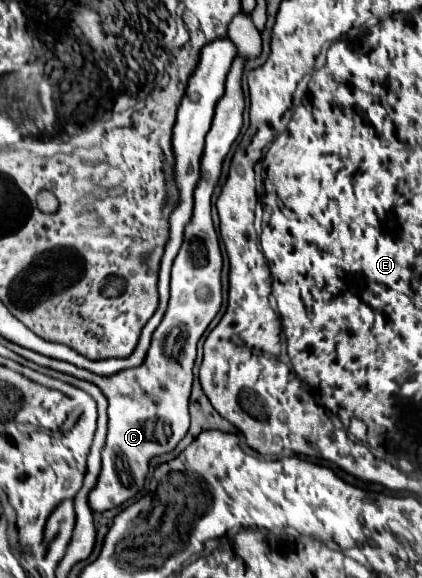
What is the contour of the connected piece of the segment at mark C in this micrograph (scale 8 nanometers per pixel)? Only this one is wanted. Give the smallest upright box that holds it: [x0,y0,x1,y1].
[82,56,244,512]

